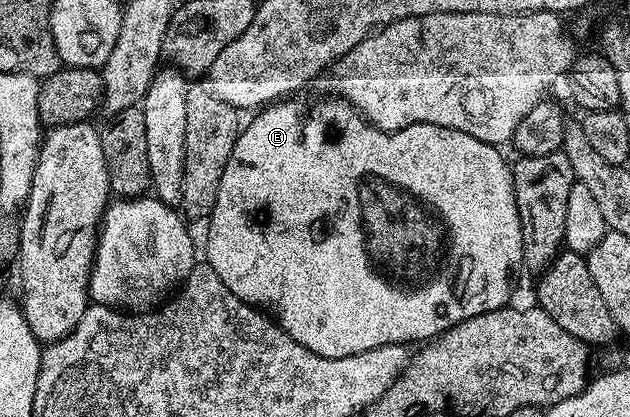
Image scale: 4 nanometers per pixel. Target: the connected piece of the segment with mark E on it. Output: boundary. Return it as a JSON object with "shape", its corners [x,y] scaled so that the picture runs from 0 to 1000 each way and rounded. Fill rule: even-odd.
{"shape":[[[446,237],[405,273],[400,293],[386,302],[381,331],[371,343],[365,391],[352,410],[346,468],[330,540],[330,616],[327,633],[340,640],[346,669],[365,688],[378,717],[421,753],[430,755],[479,832],[513,856],[560,856],[608,827],[648,827],[654,818],[679,823],[710,799],[727,775],[752,755],[802,739],[813,712],[813,662],[832,633],[829,612],[829,535],[822,487],[816,477],[813,400],[789,350],[765,343],[740,314],[721,314],[694,300],[652,300],[629,319],[608,319],[589,300],[549,240],[525,237],[502,252],[484,285],[468,240]]]}

